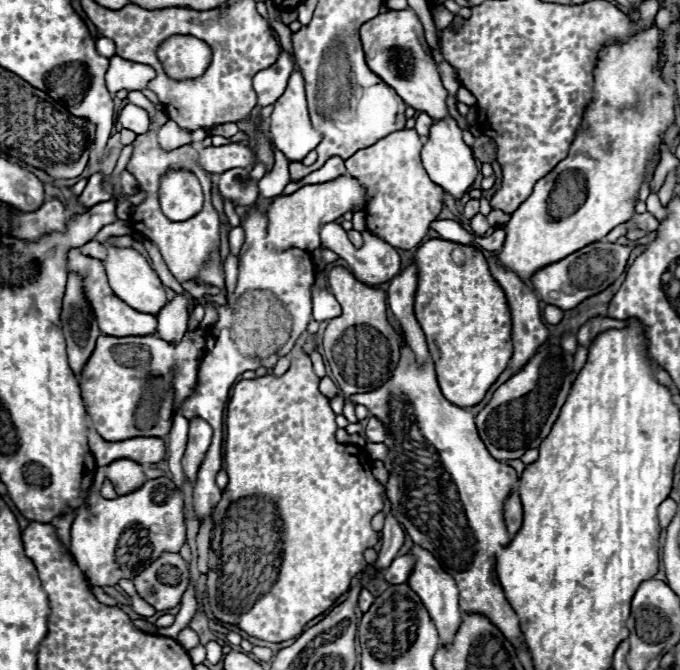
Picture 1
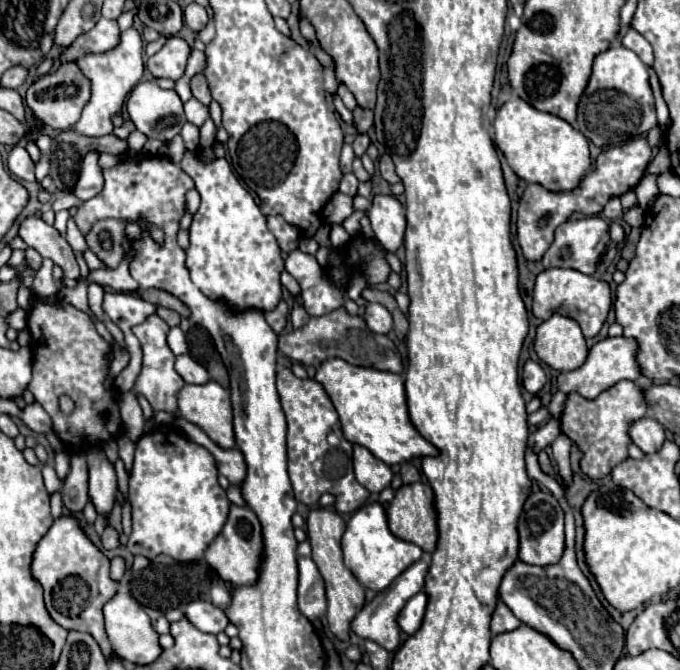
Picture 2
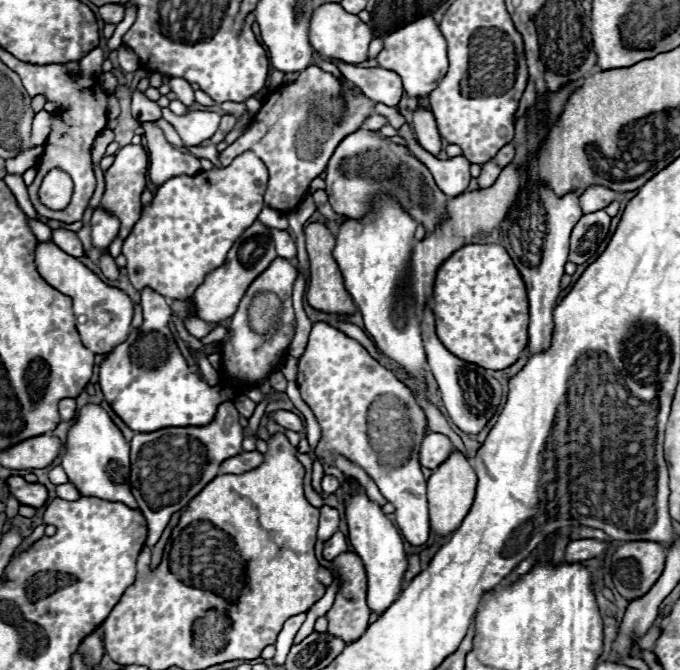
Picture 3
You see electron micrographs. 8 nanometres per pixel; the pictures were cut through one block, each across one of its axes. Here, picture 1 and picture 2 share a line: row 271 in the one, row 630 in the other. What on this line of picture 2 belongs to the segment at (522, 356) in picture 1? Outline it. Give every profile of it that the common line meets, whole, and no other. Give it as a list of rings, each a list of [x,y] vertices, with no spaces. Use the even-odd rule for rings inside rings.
[[[498,602],[496,610],[492,614],[492,622],[490,622],[490,630],[492,634],[502,634],[508,630],[514,630],[520,626],[520,620],[510,612],[510,608],[506,608],[506,604]]]

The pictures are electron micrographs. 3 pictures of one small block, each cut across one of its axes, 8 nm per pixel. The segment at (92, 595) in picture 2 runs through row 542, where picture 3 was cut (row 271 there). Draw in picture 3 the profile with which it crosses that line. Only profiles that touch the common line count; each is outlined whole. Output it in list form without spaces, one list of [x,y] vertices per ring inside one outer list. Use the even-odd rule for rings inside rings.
[[[52,240],[50,242],[38,242],[34,250],[34,262],[40,272],[40,276],[58,292],[66,294],[74,302],[74,316],[76,316],[76,328],[80,332],[80,338],[86,348],[90,348],[94,354],[108,354],[116,344],[124,342],[130,332],[130,322],[134,314],[134,306],[128,294],[122,290],[108,286],[102,282],[88,266],[84,266],[74,256],[66,256]]]

